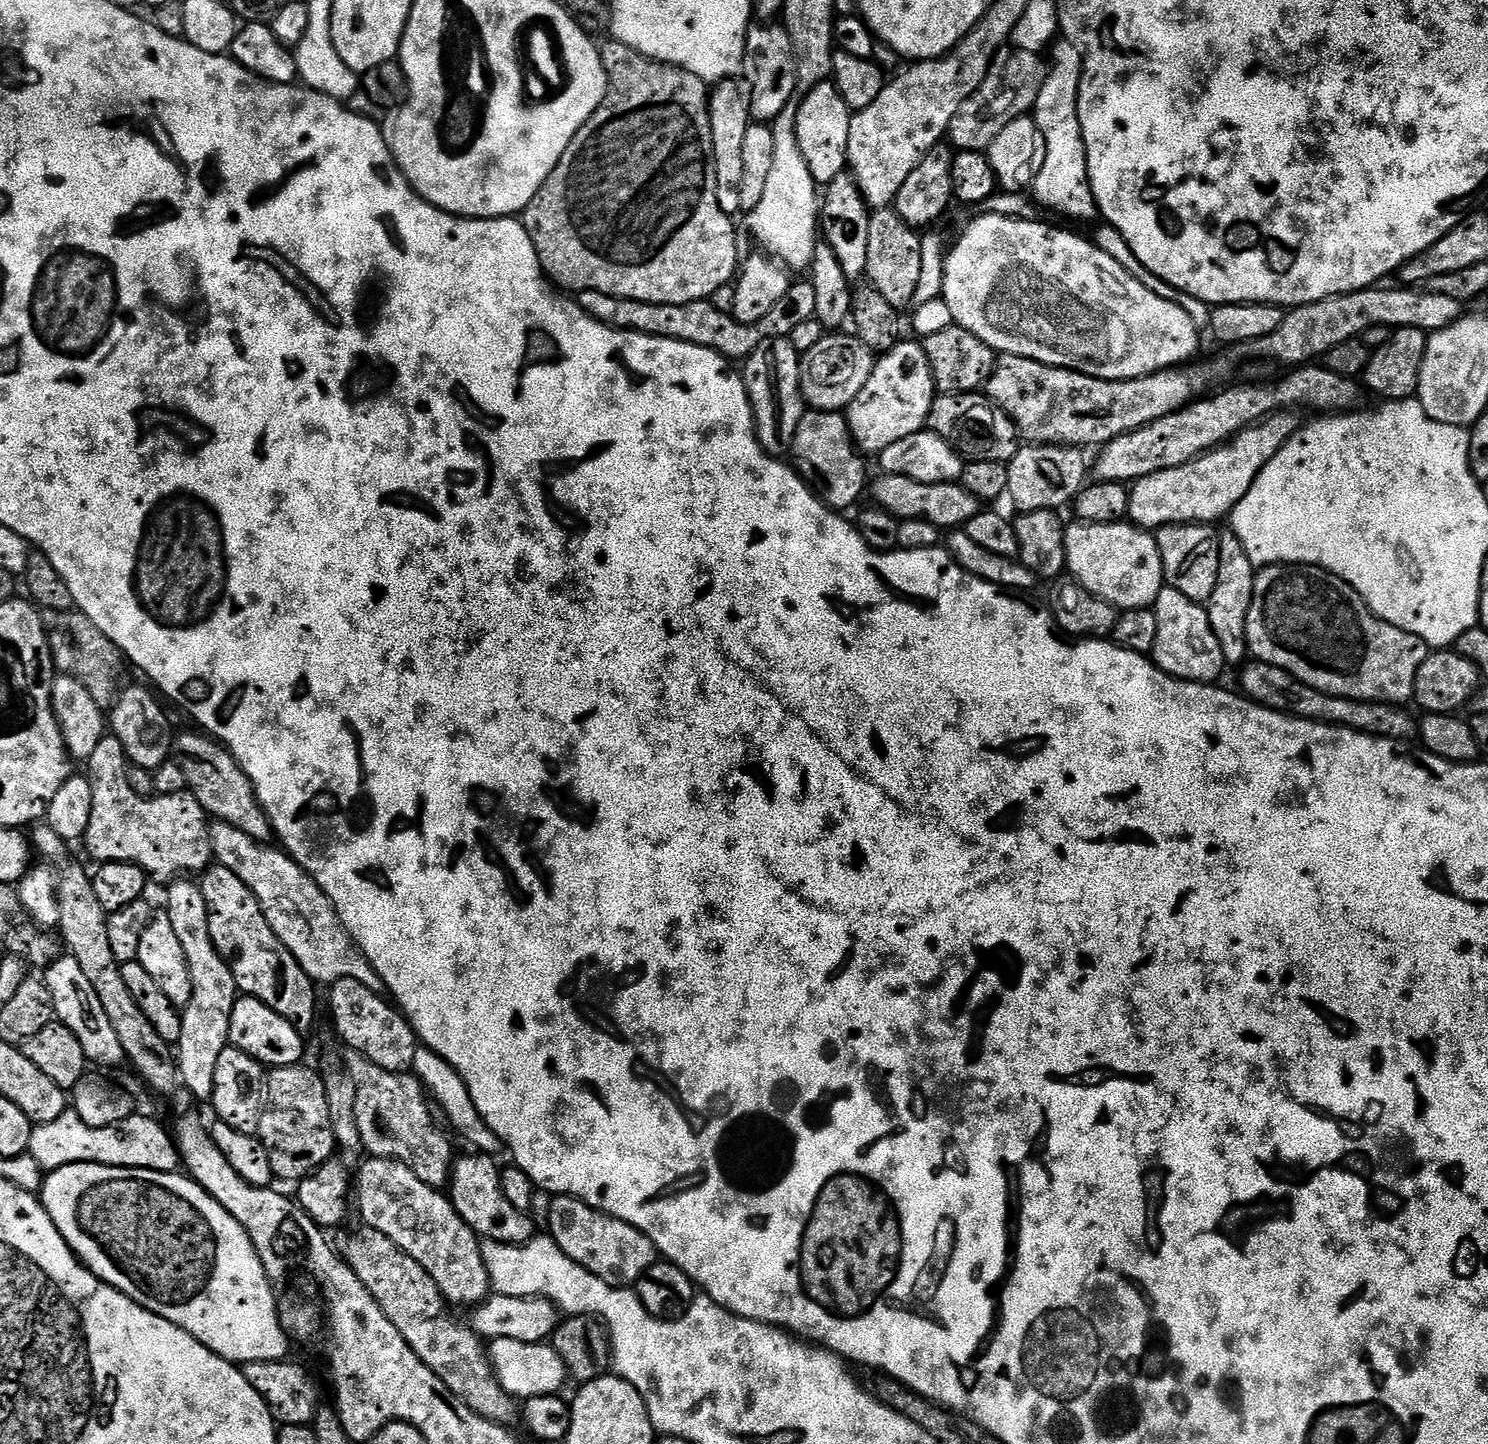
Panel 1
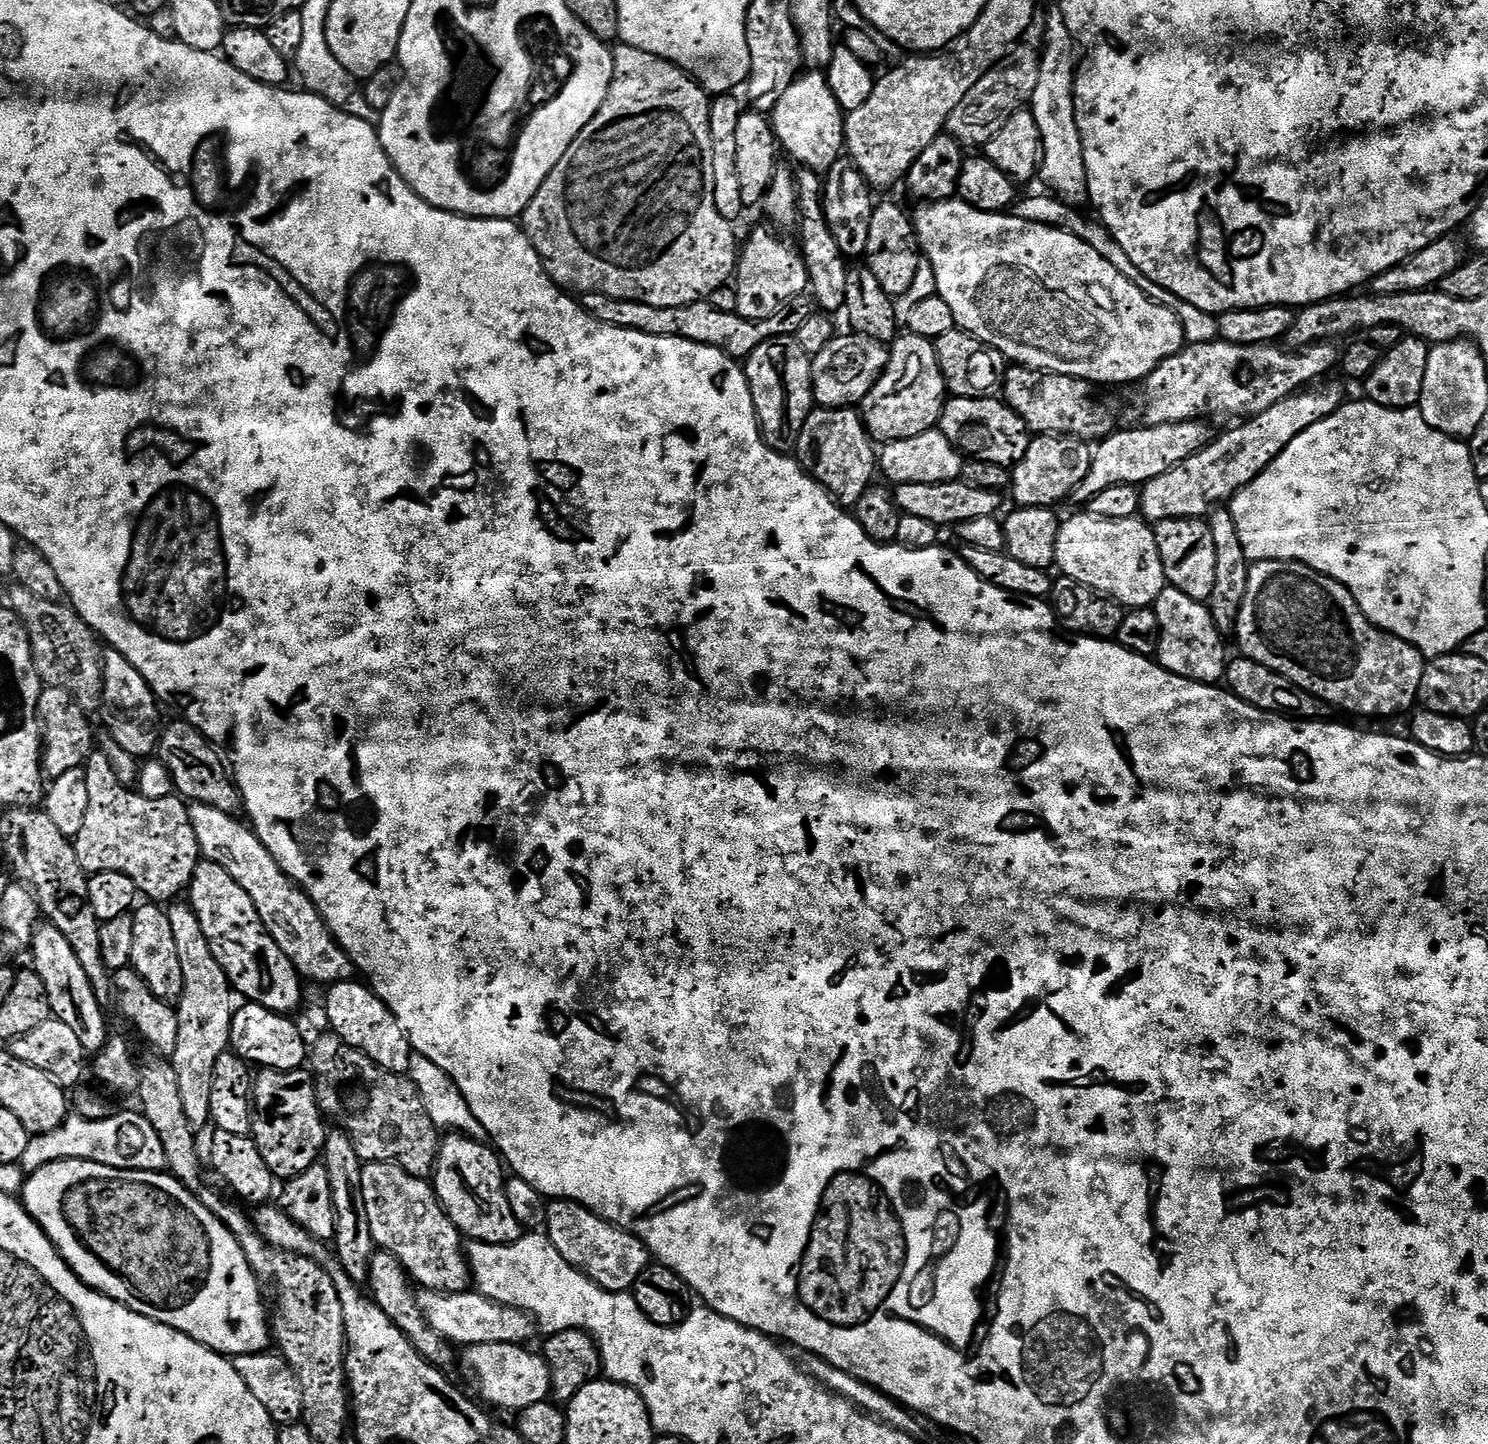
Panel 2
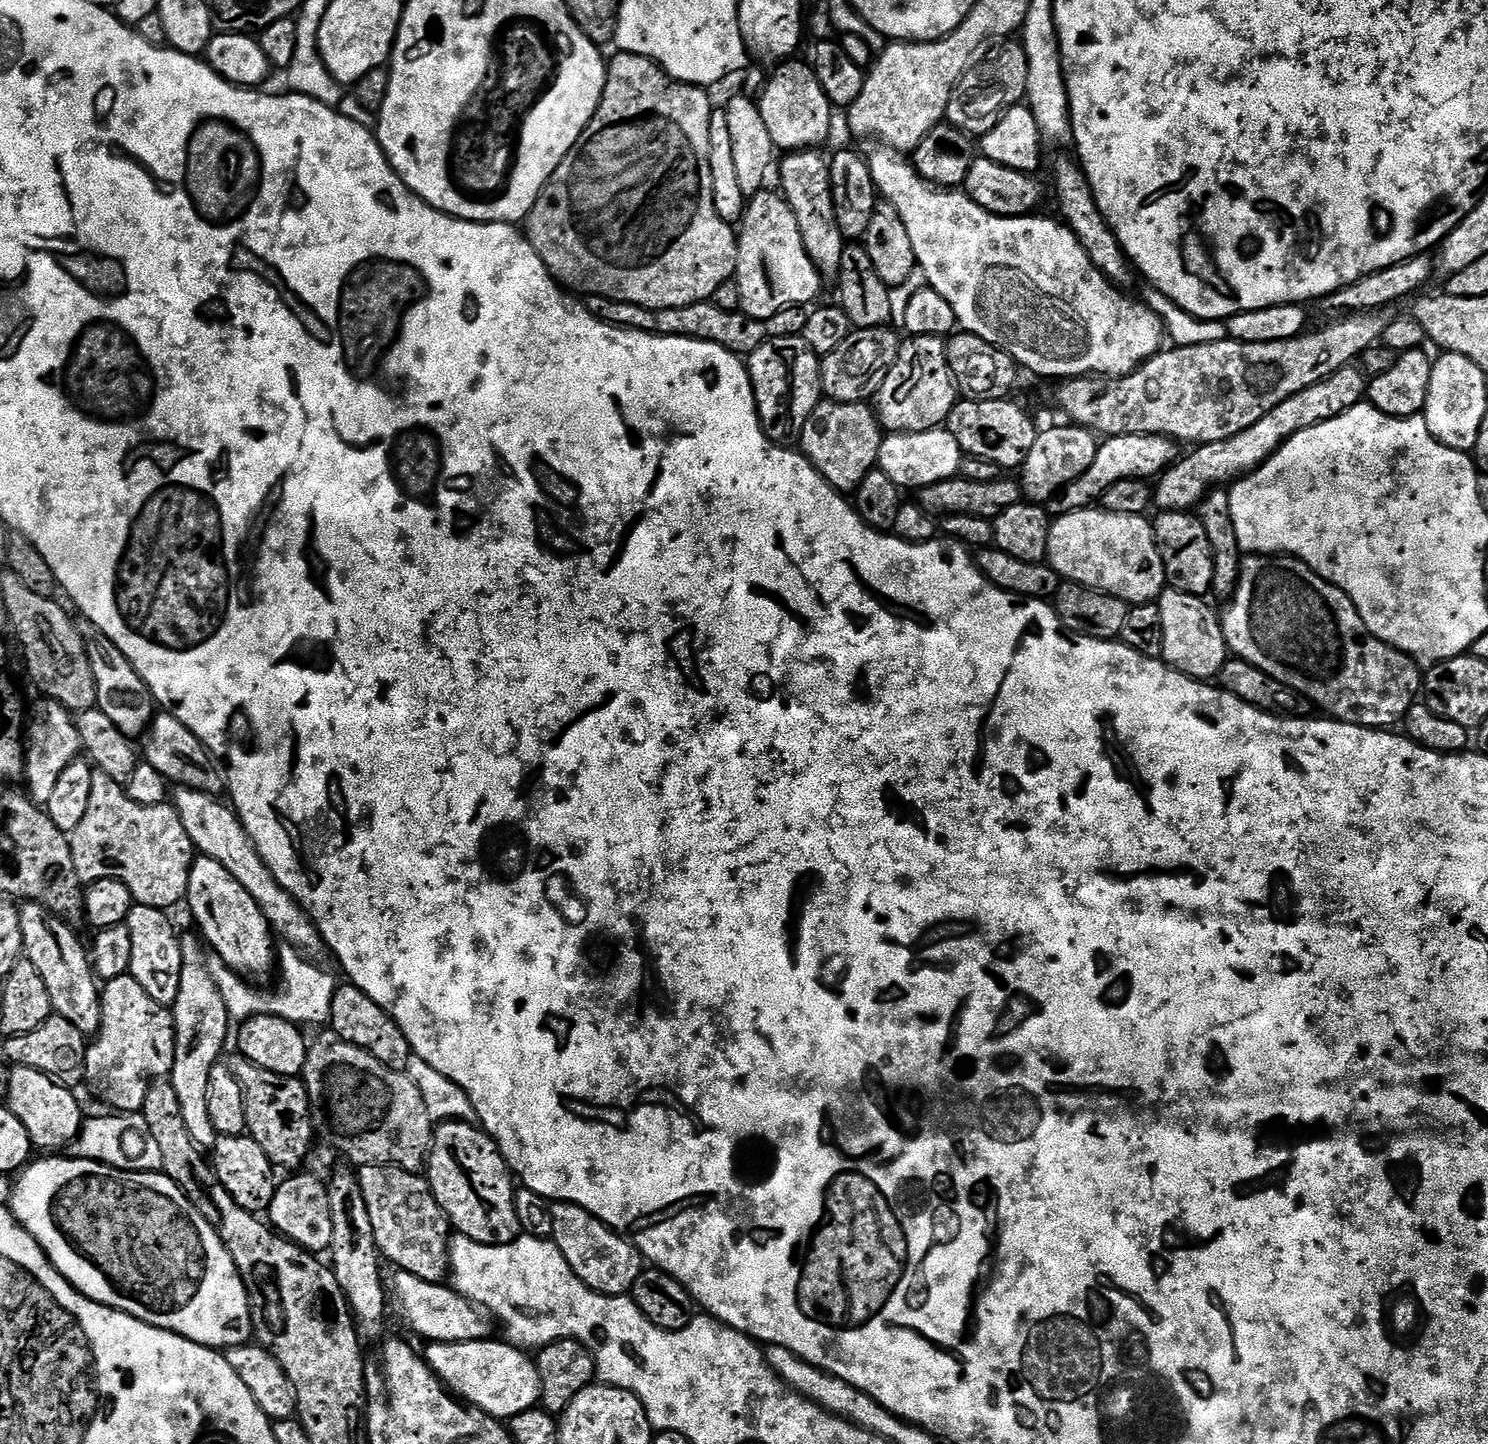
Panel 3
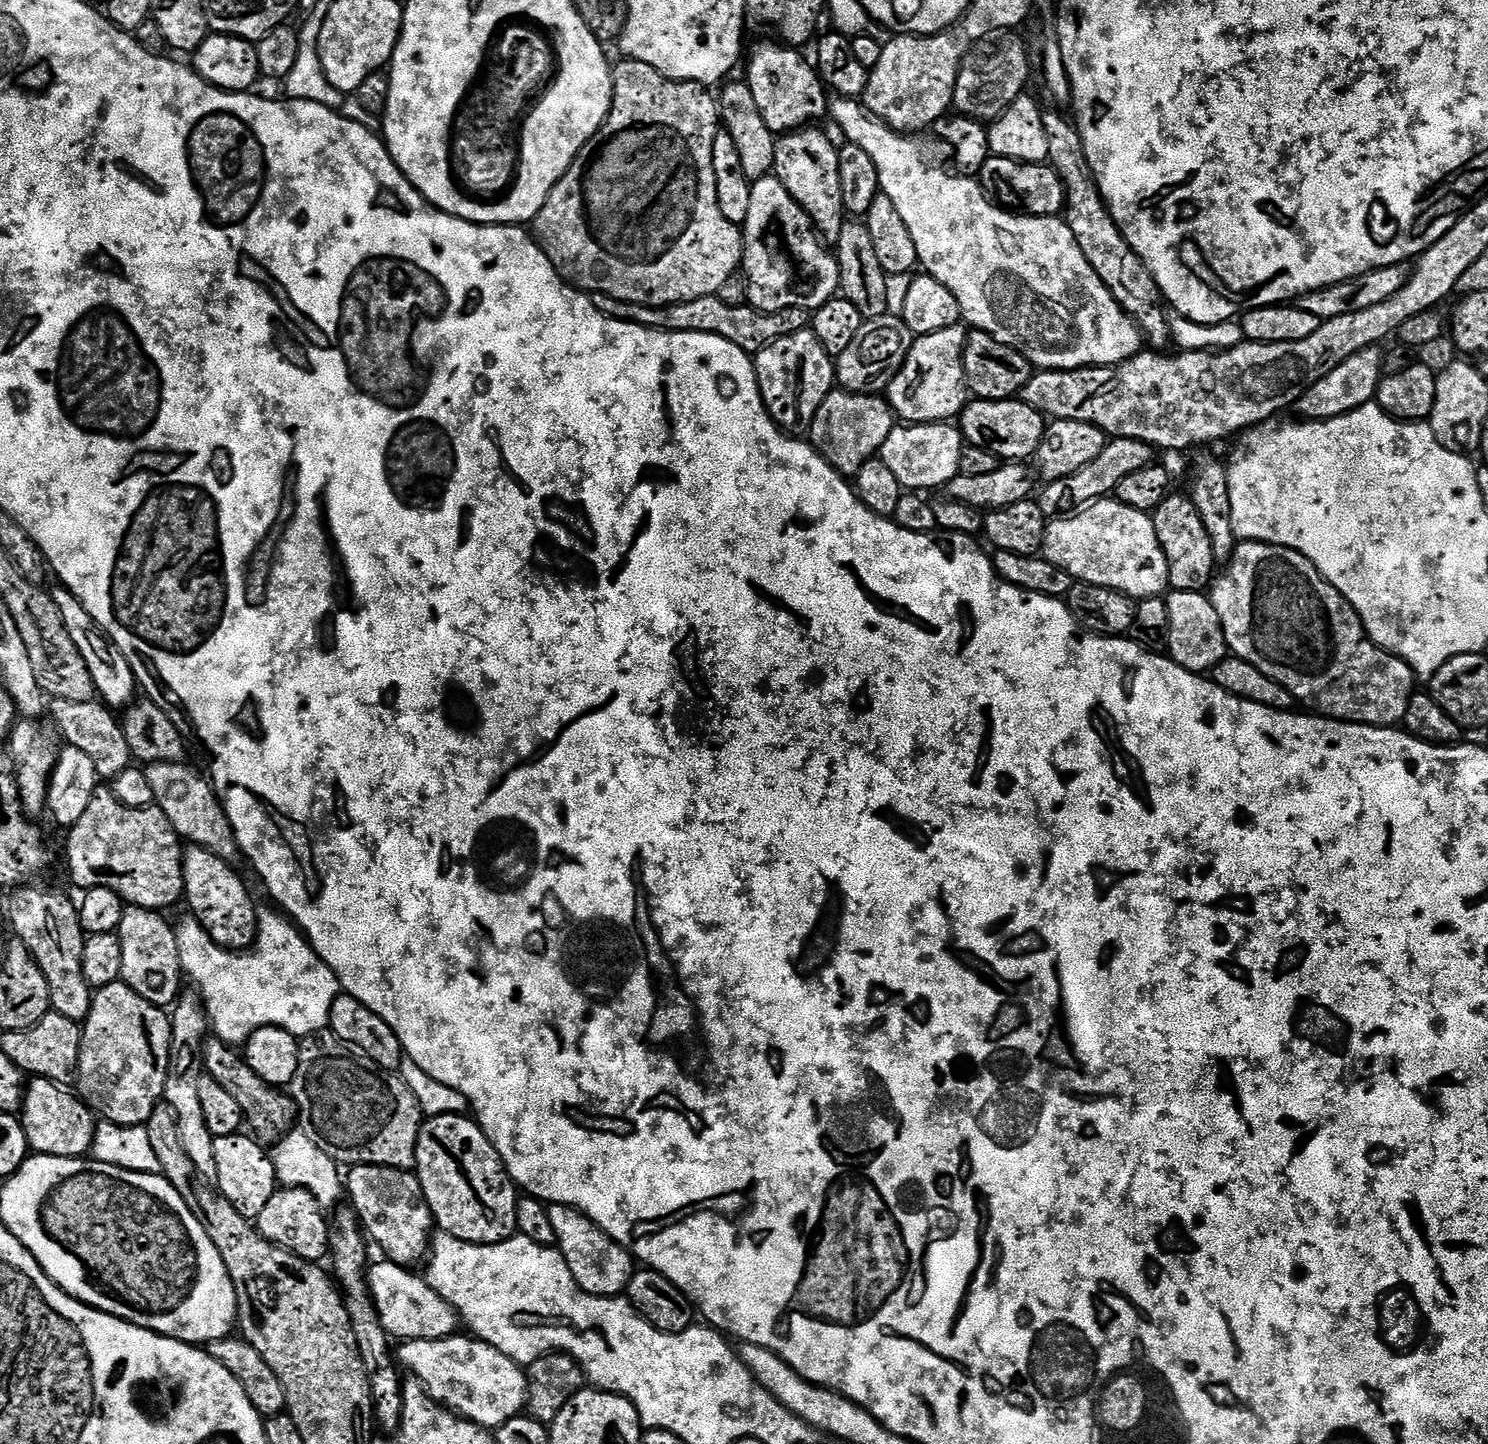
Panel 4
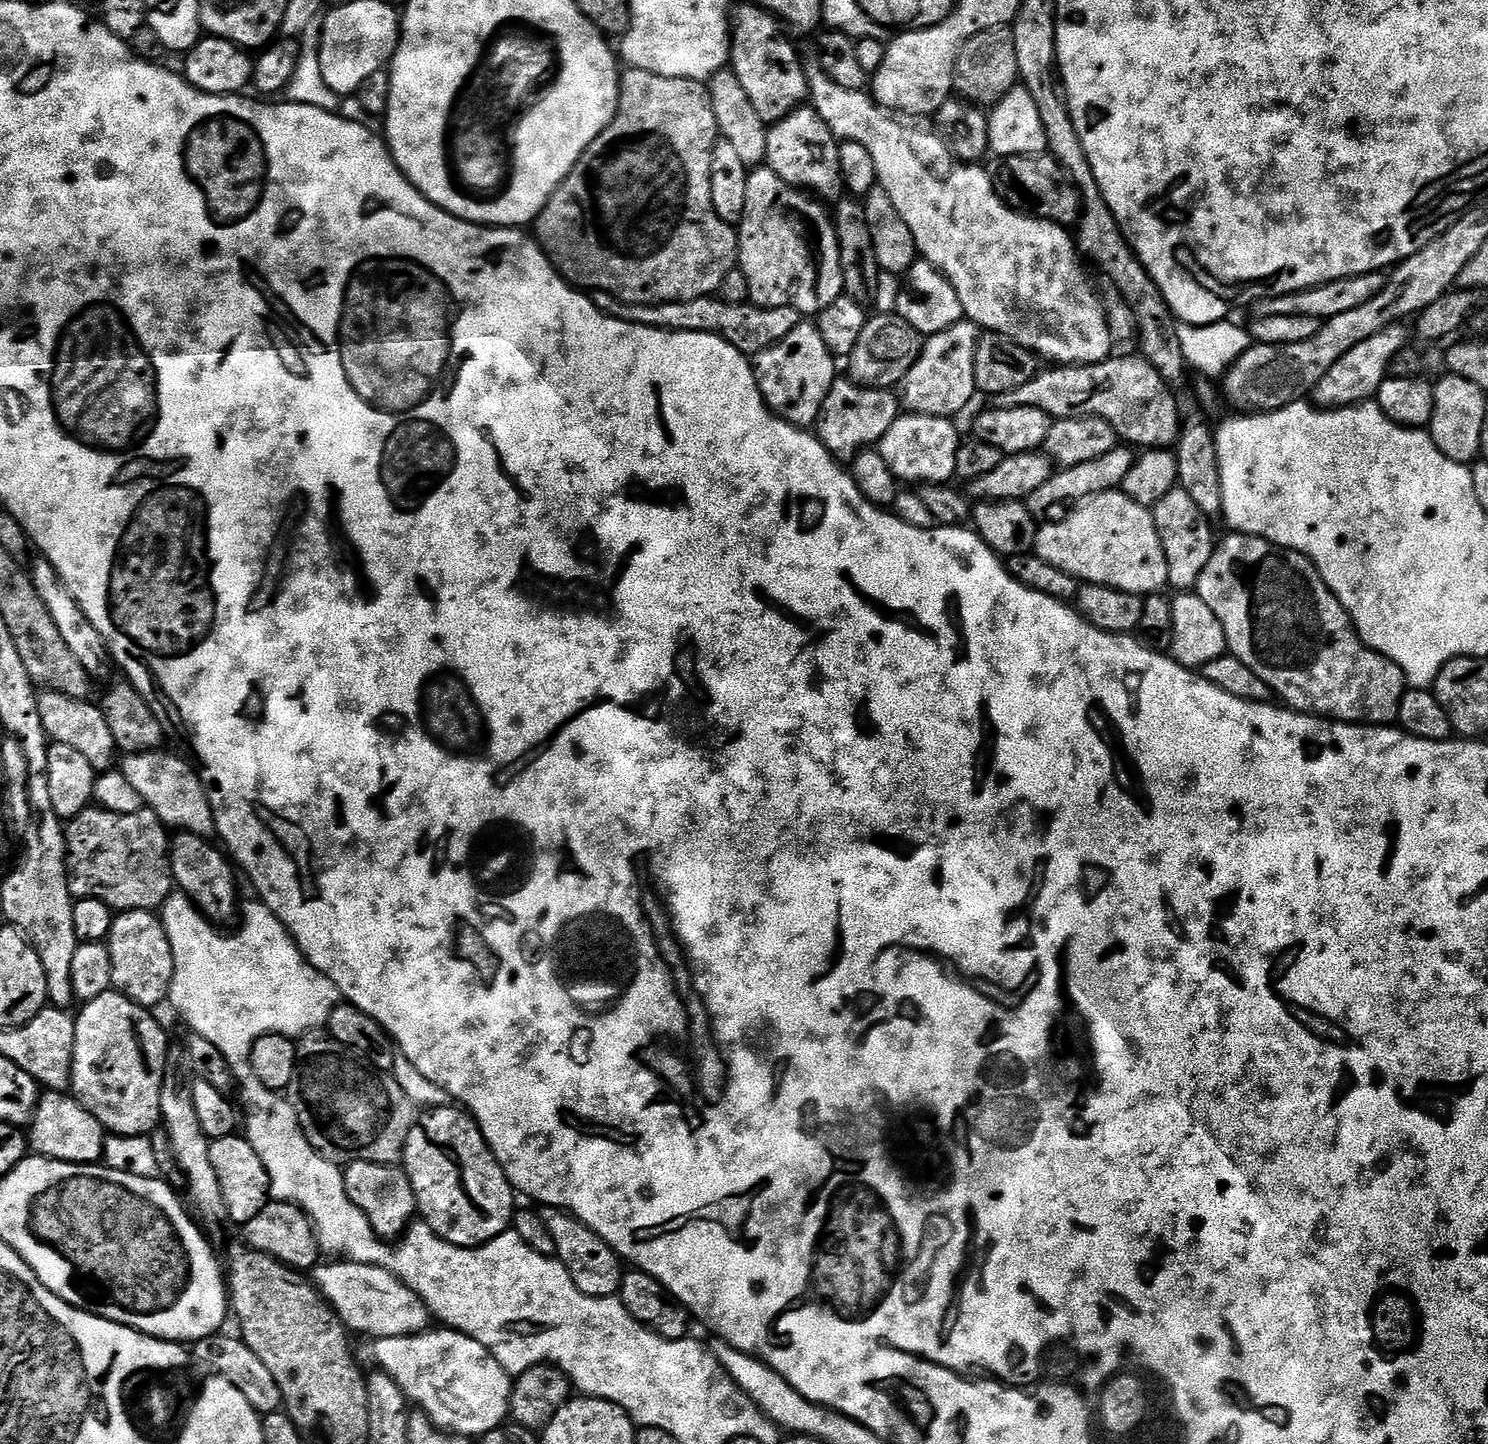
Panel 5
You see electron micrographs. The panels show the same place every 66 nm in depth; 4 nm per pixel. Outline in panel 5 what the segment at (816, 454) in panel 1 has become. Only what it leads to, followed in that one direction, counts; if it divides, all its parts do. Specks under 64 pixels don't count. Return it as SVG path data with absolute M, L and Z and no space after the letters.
M838 378L832 383L830 394L826 394L826 402L822 402L814 432L836 461L850 462L865 448L879 445L886 430L894 426L900 415L902 405L895 391L886 388L863 388L851 378Z

